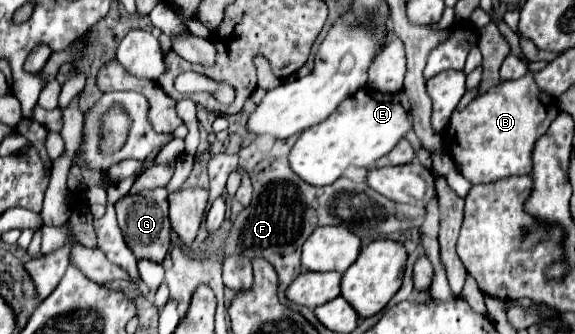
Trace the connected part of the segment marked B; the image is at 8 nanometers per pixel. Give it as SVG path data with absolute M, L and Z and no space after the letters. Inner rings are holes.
M526 74L524 78L518 80L504 80L494 88L486 90L484 94L478 94L464 110L452 112L448 130L444 132L444 146L448 148L452 158L460 164L462 176L472 184L488 184L506 176L530 174L532 170L530 150L534 148L534 142L548 130L556 112L558 106L552 102L552 96L538 90L532 74Z

